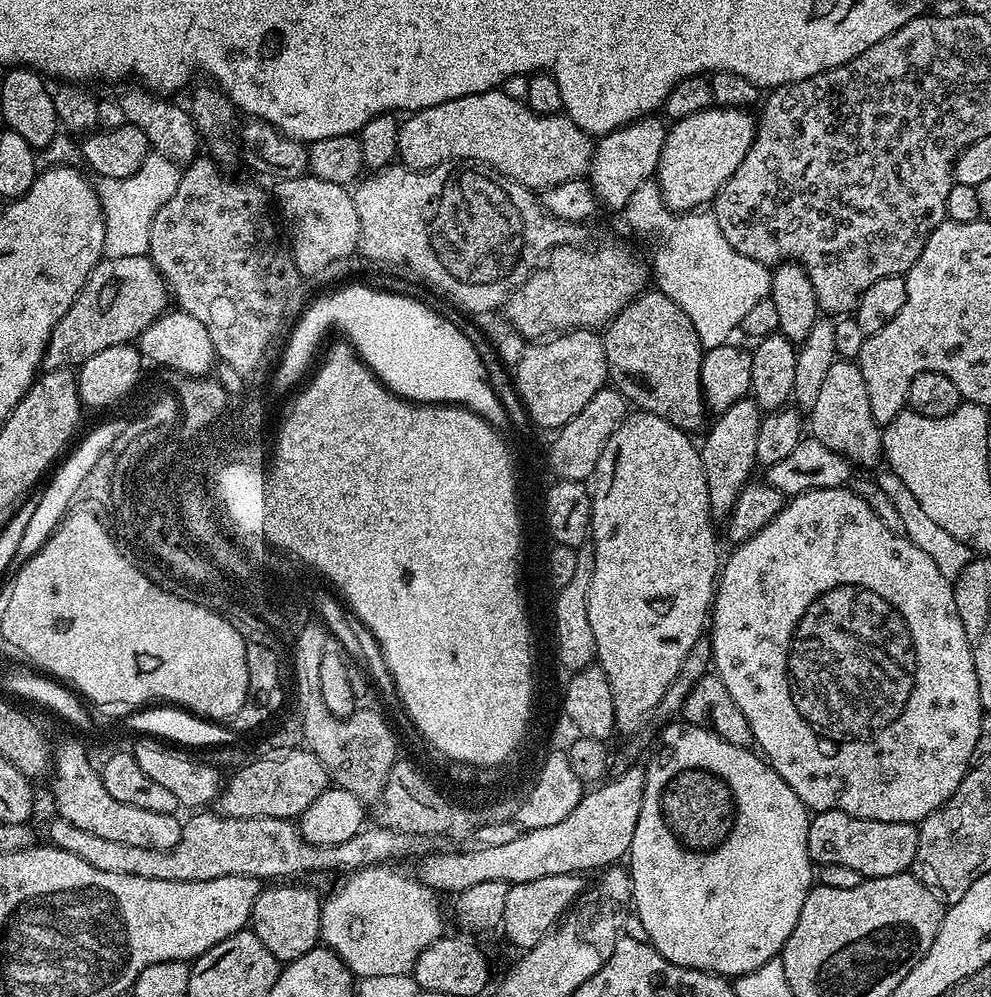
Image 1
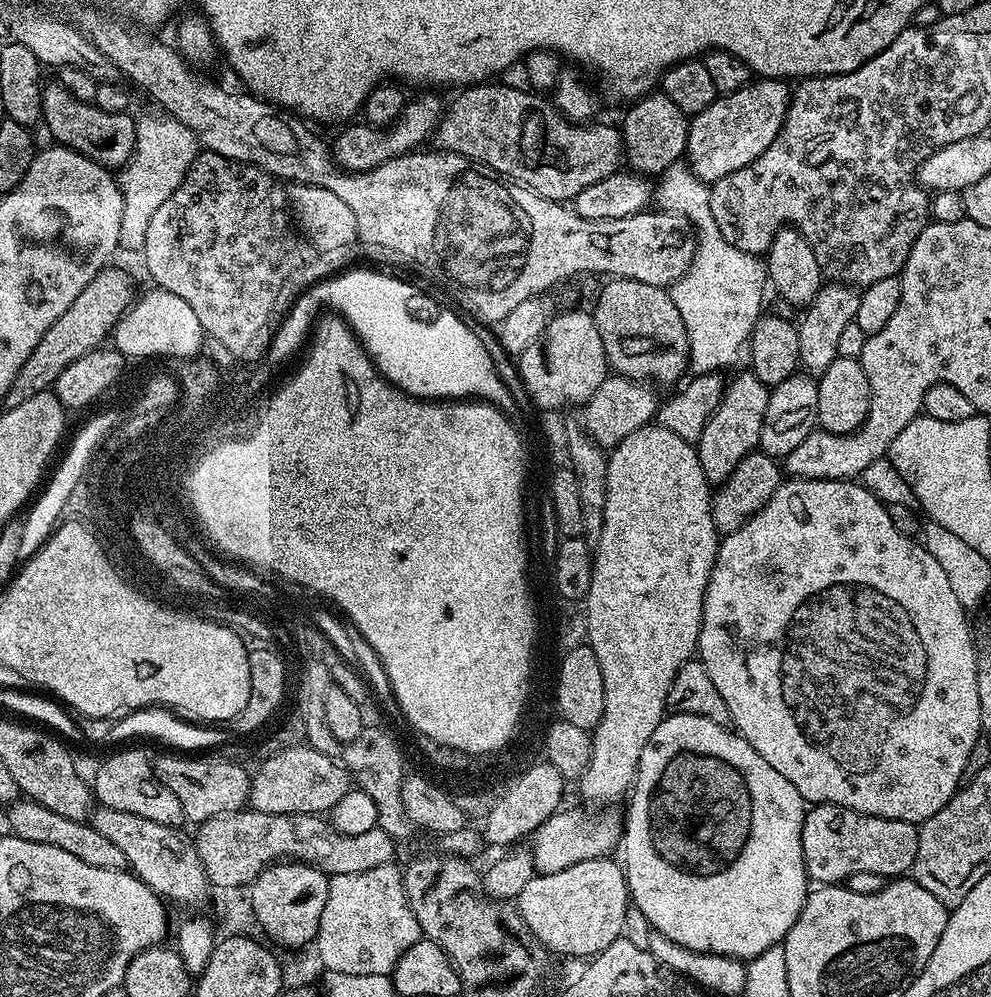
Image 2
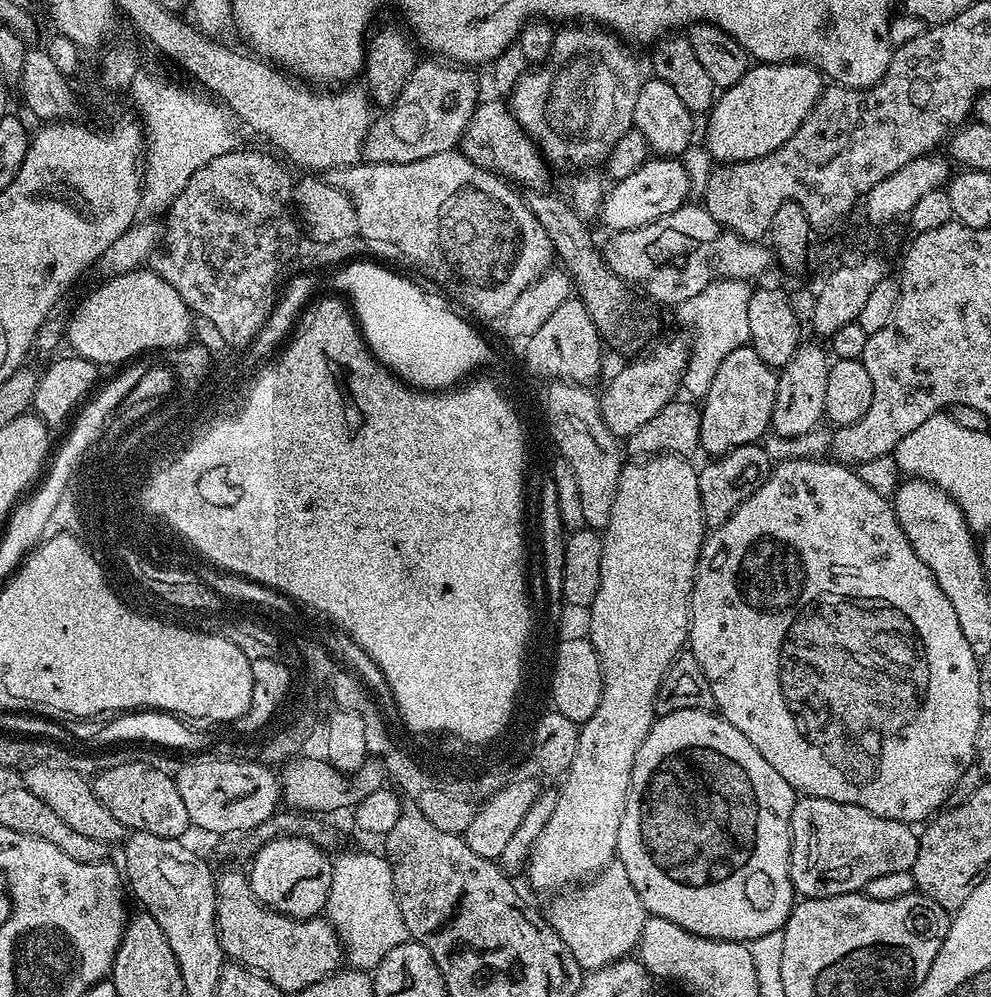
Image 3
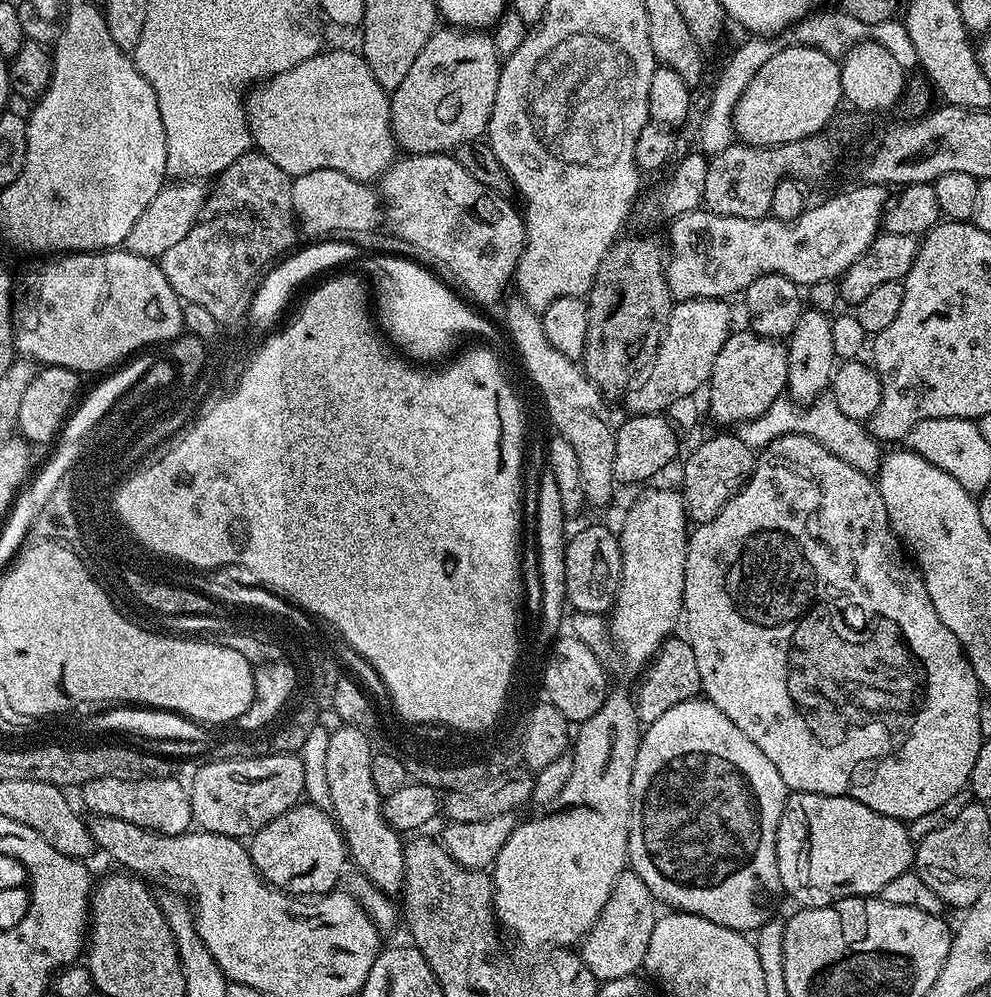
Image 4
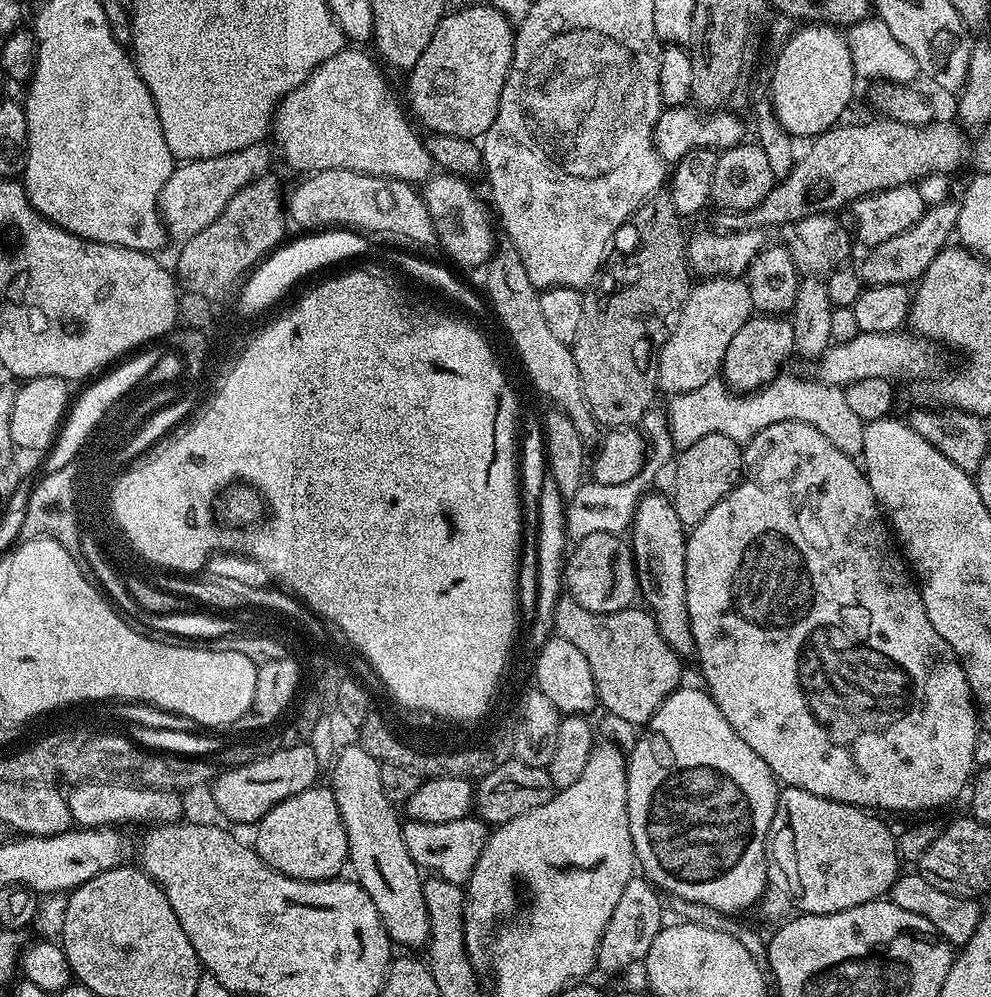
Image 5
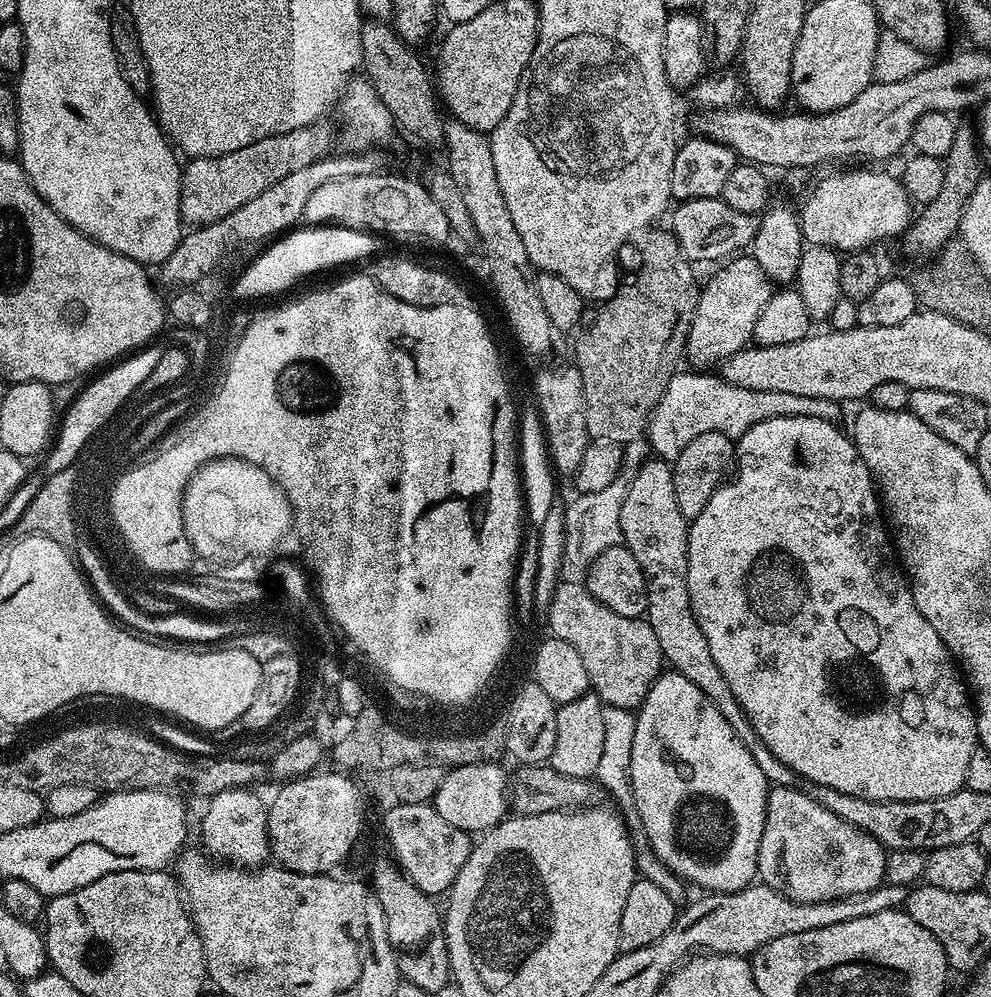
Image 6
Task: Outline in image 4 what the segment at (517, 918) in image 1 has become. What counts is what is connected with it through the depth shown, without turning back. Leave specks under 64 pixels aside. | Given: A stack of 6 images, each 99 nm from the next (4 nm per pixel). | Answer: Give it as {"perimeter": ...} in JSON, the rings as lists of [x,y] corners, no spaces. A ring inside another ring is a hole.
{"perimeter":[[[624,871],[617,878],[596,925],[589,929],[578,948],[580,956],[586,962],[590,974],[594,974],[596,981],[626,978],[643,969],[646,946],[650,946],[650,933],[654,931],[657,915],[658,902],[650,894],[646,882],[642,882],[642,878],[638,878],[636,872]]]}

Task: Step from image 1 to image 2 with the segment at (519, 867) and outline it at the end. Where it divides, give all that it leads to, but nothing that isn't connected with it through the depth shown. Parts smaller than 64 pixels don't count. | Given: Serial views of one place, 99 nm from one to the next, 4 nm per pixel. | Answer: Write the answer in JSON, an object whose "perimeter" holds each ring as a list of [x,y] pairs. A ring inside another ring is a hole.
{"perimeter":[[[580,808],[557,810],[542,826],[538,826],[530,837],[532,867],[540,874],[554,874],[558,870],[566,870],[566,866],[574,866],[578,862],[598,860],[609,855],[612,847],[622,840],[621,813],[604,810],[601,816],[592,812],[583,812]]]}

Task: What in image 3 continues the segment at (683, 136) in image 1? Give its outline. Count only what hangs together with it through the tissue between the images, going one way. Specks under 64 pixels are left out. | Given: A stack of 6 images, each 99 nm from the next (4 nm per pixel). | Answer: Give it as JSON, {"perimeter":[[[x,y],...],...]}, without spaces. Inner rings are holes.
{"perimeter":[[[789,62],[786,64],[761,64],[749,67],[747,74],[734,86],[723,89],[716,97],[711,112],[707,113],[708,129],[704,132],[703,143],[713,161],[724,164],[737,164],[743,160],[762,158],[788,139],[806,122],[810,110],[818,102],[826,87],[825,77],[819,68],[807,62]]]}

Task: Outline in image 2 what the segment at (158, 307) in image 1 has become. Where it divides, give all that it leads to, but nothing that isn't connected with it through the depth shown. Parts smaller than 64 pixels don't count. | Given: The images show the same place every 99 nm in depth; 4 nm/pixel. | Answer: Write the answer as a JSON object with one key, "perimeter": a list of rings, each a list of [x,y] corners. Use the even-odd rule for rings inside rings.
{"perimeter":[[[104,267],[92,279],[90,286],[86,286],[86,290],[82,290],[82,294],[70,302],[70,310],[66,310],[66,314],[62,314],[62,318],[58,318],[58,322],[54,322],[46,334],[42,334],[42,342],[38,342],[38,346],[34,346],[34,354],[22,362],[22,370],[18,370],[10,390],[2,397],[4,408],[19,406],[34,398],[34,394],[49,391],[55,385],[58,374],[62,374],[70,362],[78,362],[82,354],[101,347],[111,337],[116,323],[134,303],[131,278],[122,269],[112,267]]]}

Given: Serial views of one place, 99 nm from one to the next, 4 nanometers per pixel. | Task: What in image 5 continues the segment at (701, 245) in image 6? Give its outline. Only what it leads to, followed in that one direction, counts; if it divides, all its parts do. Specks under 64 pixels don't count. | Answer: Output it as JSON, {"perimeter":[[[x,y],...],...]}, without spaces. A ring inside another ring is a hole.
{"perimeter":[[[879,118],[869,124],[841,123],[839,126],[829,128],[822,135],[815,137],[808,148],[808,153],[797,159],[794,170],[786,178],[773,183],[772,189],[762,198],[758,206],[754,206],[749,212],[724,214],[719,227],[729,232],[738,232],[742,228],[755,228],[757,230],[769,230],[777,224],[796,224],[807,216],[832,214],[845,204],[851,205],[862,196],[868,196],[871,192],[881,192],[894,186],[919,182],[923,176],[929,176],[935,172],[952,174],[952,171],[968,156],[968,140],[963,136],[959,123],[947,124],[939,118],[921,126],[918,124],[903,124],[897,120]]]}

